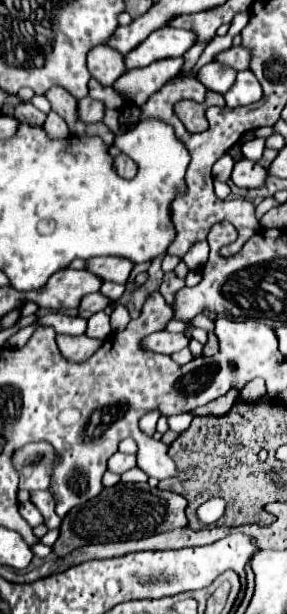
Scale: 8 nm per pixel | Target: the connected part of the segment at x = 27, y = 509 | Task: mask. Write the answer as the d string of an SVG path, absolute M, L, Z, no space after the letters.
M24 502L24 504L20 504L20 514L22 514L22 518L24 518L32 528L34 528L34 526L40 526L40 524L44 522L40 510L38 510L32 502Z

